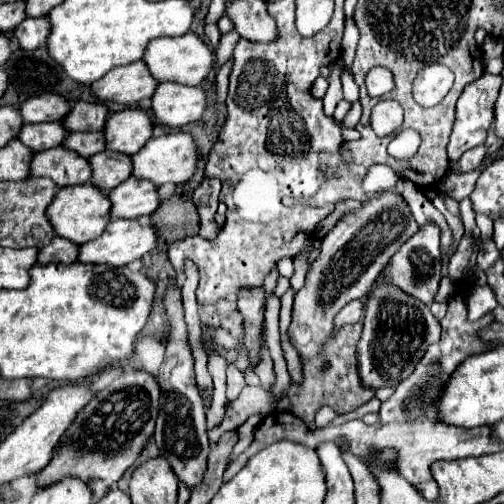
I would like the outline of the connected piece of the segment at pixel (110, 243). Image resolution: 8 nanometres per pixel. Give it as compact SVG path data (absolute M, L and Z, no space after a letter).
M111 220L103 234L95 240L89 240L79 246L77 262L83 264L109 264L109 266L125 266L137 258L141 258L145 252L155 248L155 228L153 226L141 226L137 220Z

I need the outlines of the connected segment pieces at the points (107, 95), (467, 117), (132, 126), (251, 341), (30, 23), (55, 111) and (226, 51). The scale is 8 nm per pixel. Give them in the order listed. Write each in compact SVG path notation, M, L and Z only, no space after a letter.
M139 60L137 64L129 64L129 68L113 68L113 72L107 72L97 84L91 84L91 94L101 102L131 106L149 98L157 84L159 82L149 76L149 70Z
M487 72L479 80L465 86L463 94L457 100L455 124L453 124L449 144L447 144L447 152L449 152L451 162L457 162L463 156L463 152L467 152L469 148L475 148L475 146L485 142L487 132L493 126L493 108L495 108L499 90L501 90L501 76L493 76L493 74L487 74Z
M125 108L107 118L105 148L133 156L151 138L151 120L139 108Z
M247 286L237 292L237 308L243 316L245 338L243 346L249 354L251 368L259 364L259 356L263 350L263 310L265 310L265 290L263 286Z
M25 18L15 30L13 36L19 40L23 50L33 50L39 44L45 44L49 34L49 22L43 18Z
M45 94L45 96L35 96L35 98L25 100L21 104L19 112L21 112L25 124L53 122L53 120L61 120L69 112L69 106L67 106L65 98L61 98L57 94Z
M229 32L229 34L225 34L225 36L219 40L219 50L215 52L215 66L213 66L215 72L219 72L219 68L231 58L231 54L233 54L233 44L235 44L237 40L239 40L239 38L237 38L235 32Z

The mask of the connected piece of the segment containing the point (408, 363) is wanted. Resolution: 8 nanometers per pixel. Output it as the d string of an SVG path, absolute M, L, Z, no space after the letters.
M377 280L371 294L365 298L363 334L357 344L357 368L365 388L395 386L409 376L425 354L425 350L439 340L441 326L431 316L429 306L387 280Z

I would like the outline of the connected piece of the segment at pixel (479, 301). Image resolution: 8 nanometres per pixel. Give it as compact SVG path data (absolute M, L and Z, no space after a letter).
M489 284L475 286L467 298L467 306L469 306L469 318L479 320L485 312L489 312L497 306L497 298L495 298L493 288Z

